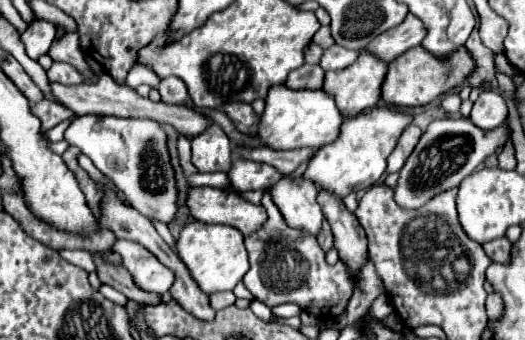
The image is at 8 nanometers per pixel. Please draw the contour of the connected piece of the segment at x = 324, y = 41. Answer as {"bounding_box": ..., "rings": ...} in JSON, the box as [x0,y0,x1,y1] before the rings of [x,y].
{"bounding_box":[312,26,334,48],"rings":[[[322,26],[322,28],[314,34],[312,42],[318,44],[320,48],[330,48],[330,46],[334,44],[334,40],[332,40],[332,36],[330,36],[330,28],[328,28],[328,26]]]}

